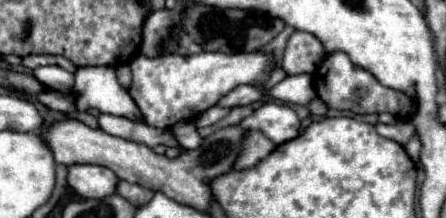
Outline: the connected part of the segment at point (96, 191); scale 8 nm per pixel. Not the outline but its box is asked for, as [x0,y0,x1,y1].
[68,165,118,199]

